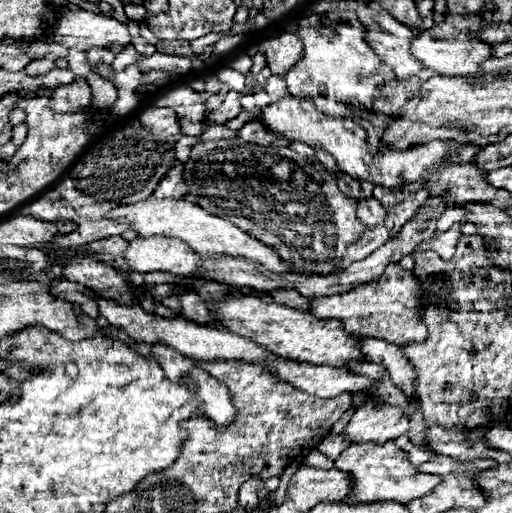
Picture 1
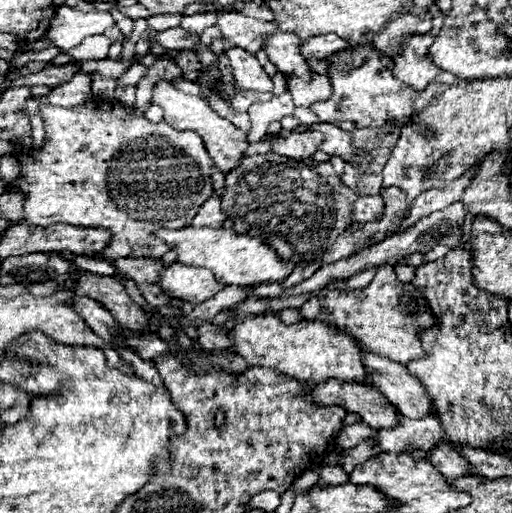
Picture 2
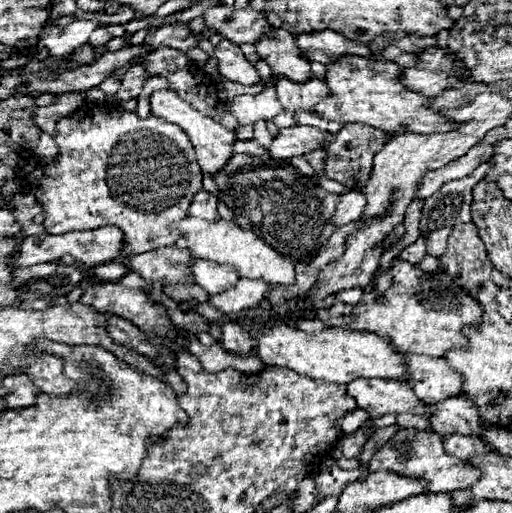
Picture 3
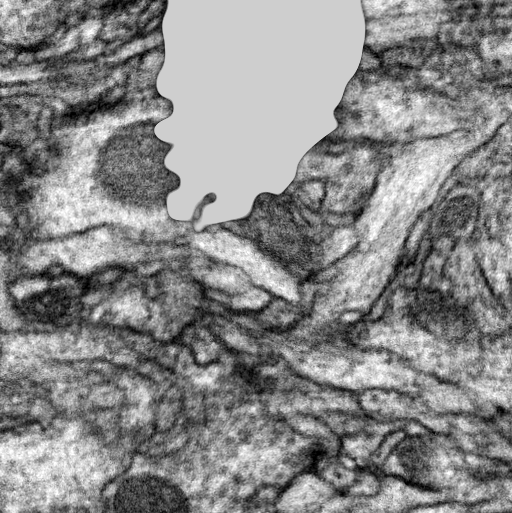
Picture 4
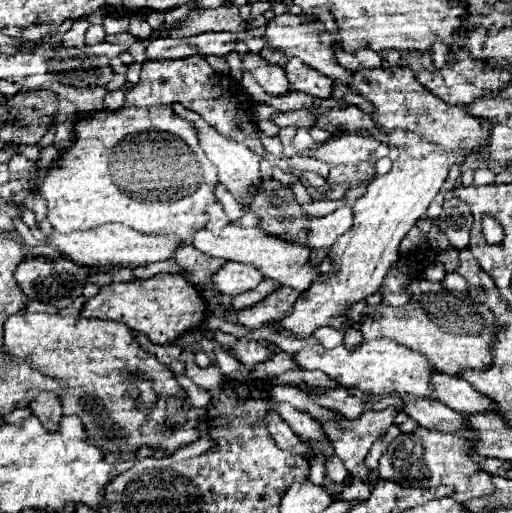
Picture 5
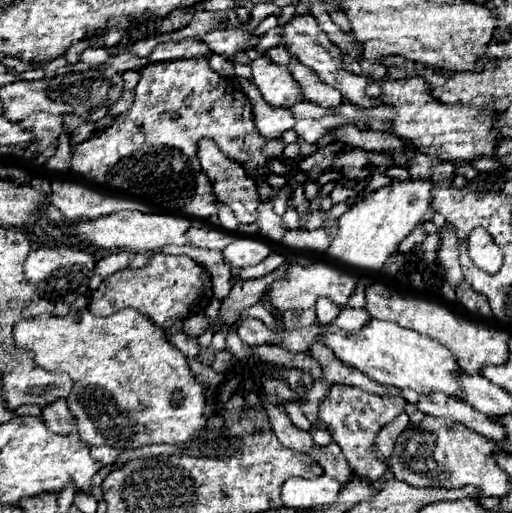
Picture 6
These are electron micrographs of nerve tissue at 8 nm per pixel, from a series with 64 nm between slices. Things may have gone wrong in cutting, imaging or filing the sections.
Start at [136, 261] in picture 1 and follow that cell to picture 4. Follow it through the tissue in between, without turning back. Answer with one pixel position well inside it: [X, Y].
[223, 277]

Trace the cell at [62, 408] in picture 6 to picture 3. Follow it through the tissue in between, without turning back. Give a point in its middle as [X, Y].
[22, 395]

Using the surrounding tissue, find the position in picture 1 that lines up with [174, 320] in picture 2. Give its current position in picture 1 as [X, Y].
[161, 295]

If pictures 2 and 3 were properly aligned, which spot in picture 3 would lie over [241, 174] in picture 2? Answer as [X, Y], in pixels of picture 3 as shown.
[222, 167]

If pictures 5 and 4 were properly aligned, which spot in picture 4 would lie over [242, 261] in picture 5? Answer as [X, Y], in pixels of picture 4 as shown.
[244, 268]

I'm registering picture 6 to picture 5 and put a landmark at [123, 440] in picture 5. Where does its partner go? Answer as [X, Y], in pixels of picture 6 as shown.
[123, 430]

